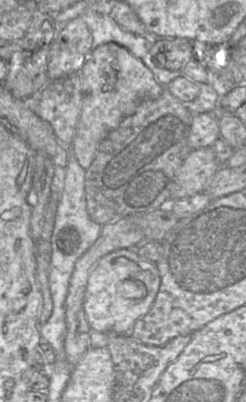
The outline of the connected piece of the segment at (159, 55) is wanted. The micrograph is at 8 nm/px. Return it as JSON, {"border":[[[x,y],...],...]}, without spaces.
{"border":[[[162,38],[150,50],[154,62],[168,70],[182,71],[195,59],[193,42],[185,38]]]}

